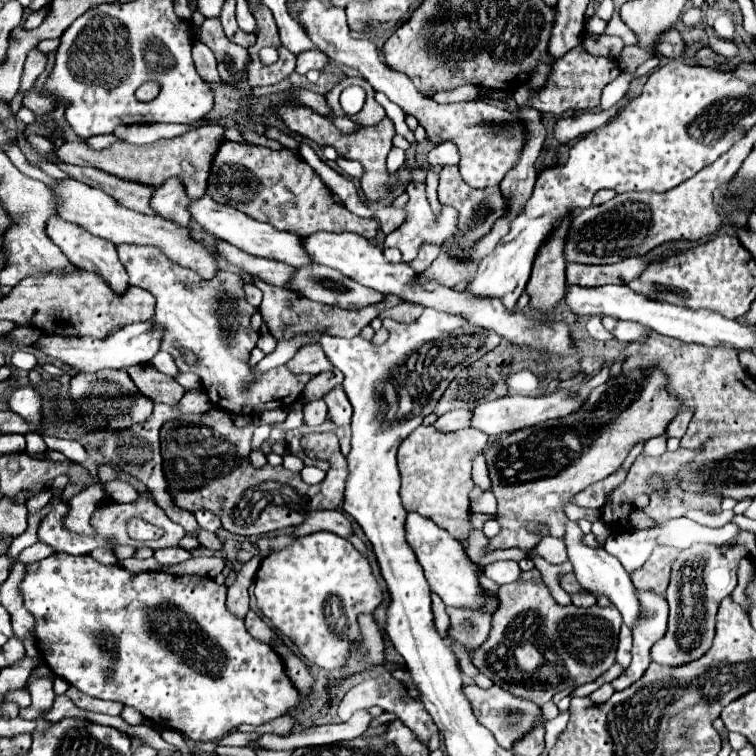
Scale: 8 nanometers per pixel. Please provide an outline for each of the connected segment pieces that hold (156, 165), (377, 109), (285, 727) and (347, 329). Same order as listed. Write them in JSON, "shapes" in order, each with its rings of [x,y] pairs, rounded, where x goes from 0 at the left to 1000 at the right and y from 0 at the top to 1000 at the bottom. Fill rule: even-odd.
{"shapes":[[[[283,161],[283,164],[270,164],[259,172],[251,172],[241,180],[225,183],[225,185],[206,185],[201,190],[172,190],[172,188],[153,188],[140,198],[122,198],[114,188],[101,185],[101,188],[85,188],[77,198],[74,206],[79,206],[82,214],[101,217],[101,220],[124,220],[135,228],[143,228],[148,233],[175,238],[190,246],[212,246],[222,235],[235,235],[246,251],[246,259],[265,262],[272,257],[272,238],[275,238],[275,214],[280,214],[280,204],[286,201],[286,193],[296,185],[296,167]]],[[[455,103],[450,111],[476,111],[484,119],[484,135],[481,143],[468,151],[468,159],[476,167],[497,167],[511,153],[508,143],[495,132],[495,118],[487,114],[487,108],[481,108],[481,103]]],[[[365,950],[365,955],[354,955],[349,960],[317,960],[317,968],[341,968],[341,971],[378,971],[389,958],[389,950]]],[[[339,373],[336,376],[347,384],[349,397],[344,402],[344,415],[347,423],[352,426],[357,442],[362,444],[362,450],[386,450],[397,442],[434,442],[434,444],[450,444],[450,447],[466,447],[471,442],[476,442],[476,437],[489,429],[503,413],[521,407],[526,402],[532,402],[534,397],[524,389],[508,389],[508,394],[492,405],[476,407],[476,410],[458,410],[458,407],[447,407],[447,405],[429,405],[423,399],[413,399],[407,394],[394,392],[392,386],[384,386],[378,381],[368,381],[368,378],[357,378],[349,373]]]]}

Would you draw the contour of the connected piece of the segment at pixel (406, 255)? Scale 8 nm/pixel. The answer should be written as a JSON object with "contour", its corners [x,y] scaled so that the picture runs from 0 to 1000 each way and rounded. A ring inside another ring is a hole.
{"contour":[[[542,241],[537,246],[537,257],[540,257],[540,267],[534,272],[537,288],[534,294],[511,312],[508,317],[508,328],[526,328],[532,333],[532,344],[534,347],[545,347],[556,331],[556,325],[561,323],[574,323],[574,325],[585,325],[593,315],[601,315],[608,310],[606,304],[606,280],[598,278],[598,272],[585,272],[582,283],[574,283],[569,275],[569,267],[563,262],[563,243],[558,241]]]}

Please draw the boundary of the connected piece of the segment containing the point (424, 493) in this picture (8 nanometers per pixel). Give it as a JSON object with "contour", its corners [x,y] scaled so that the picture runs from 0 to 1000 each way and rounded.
{"contour":[[[553,563],[526,593],[526,619],[532,627],[529,659],[537,675],[569,685],[577,696],[598,706],[614,728],[619,728],[619,709],[627,701],[622,688],[622,651],[627,638],[622,632],[622,608],[638,595],[646,577],[635,569],[579,571],[571,563]]]}

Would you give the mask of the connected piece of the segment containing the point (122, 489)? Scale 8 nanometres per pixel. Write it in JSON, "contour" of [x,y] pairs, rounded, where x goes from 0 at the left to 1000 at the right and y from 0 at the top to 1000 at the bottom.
{"contour":[[[140,638],[140,651],[153,661],[153,664],[167,664],[167,667],[175,667],[175,664],[183,664],[185,653],[169,640],[169,638]]]}

